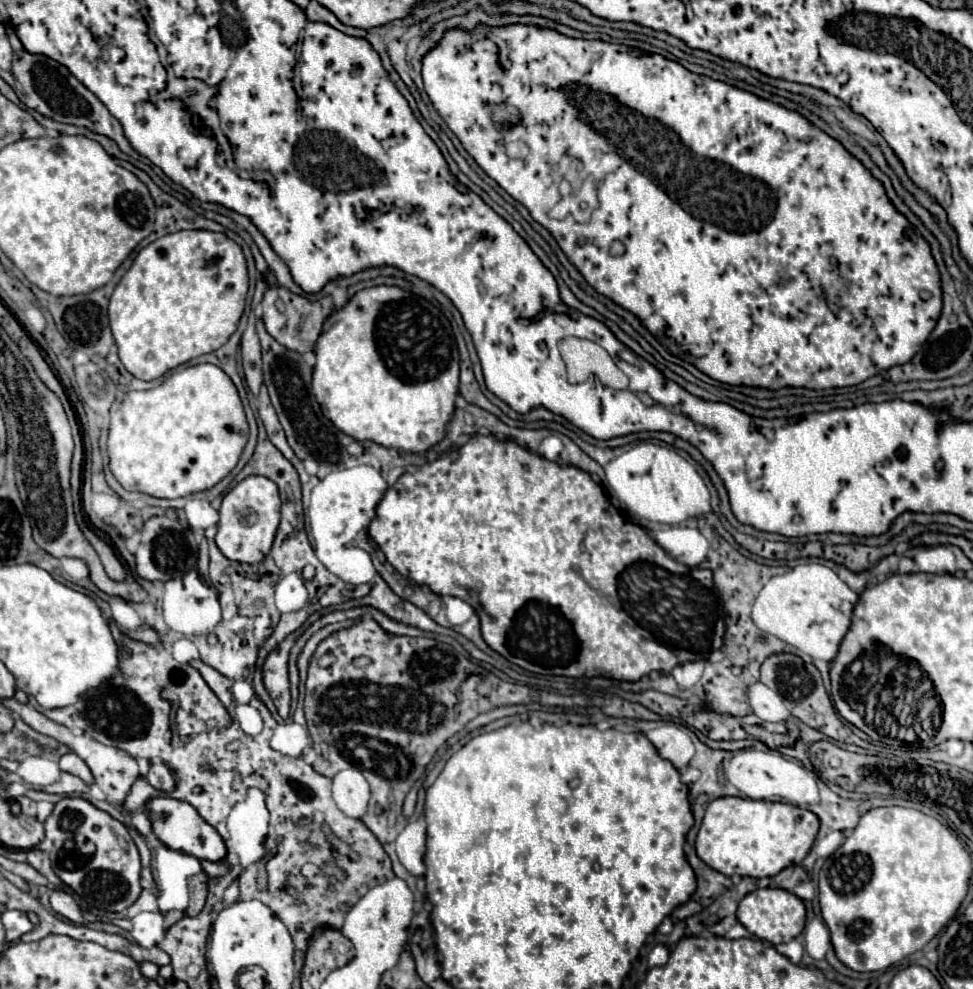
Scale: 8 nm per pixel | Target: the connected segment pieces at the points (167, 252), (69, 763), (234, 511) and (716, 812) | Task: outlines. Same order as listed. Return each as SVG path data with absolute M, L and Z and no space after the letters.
M193 229L171 233L143 247L131 269L117 283L109 303L109 325L125 369L143 381L159 379L163 373L225 345L243 315L247 295L247 265L241 247L223 233Z
M75 753L63 755L63 757L59 759L59 767L61 767L63 771L67 771L67 773L77 775L77 777L83 779L87 785L93 783L93 777L91 777L91 773L89 773L89 767L87 767Z
M251 475L239 481L221 501L219 507L219 523L215 543L219 551L231 559L241 563L259 563L271 549L275 531L279 527L279 507L281 499L277 493L277 485L259 475Z
M719 797L709 803L695 849L711 869L733 877L773 877L791 865L799 865L813 847L819 819L789 803L753 801L741 797Z

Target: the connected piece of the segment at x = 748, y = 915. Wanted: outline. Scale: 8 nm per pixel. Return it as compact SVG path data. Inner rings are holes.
M757 889L745 895L737 907L737 921L755 937L779 945L795 939L805 927L805 905L799 897L783 889Z

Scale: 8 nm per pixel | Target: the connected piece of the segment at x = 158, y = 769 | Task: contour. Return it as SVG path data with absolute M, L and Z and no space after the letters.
M151 761L149 773L145 775L145 779L147 779L155 789L165 791L165 793L169 793L169 791L173 789L173 785L175 785L175 777L173 777L171 769L165 767L163 761Z

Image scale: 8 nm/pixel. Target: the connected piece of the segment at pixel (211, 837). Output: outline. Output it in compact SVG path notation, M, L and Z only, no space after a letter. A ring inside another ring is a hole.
M151 797L145 803L145 813L151 821L151 829L155 837L169 849L193 855L197 859L207 859L207 861L219 861L225 857L227 849L221 835L189 803L173 797Z

